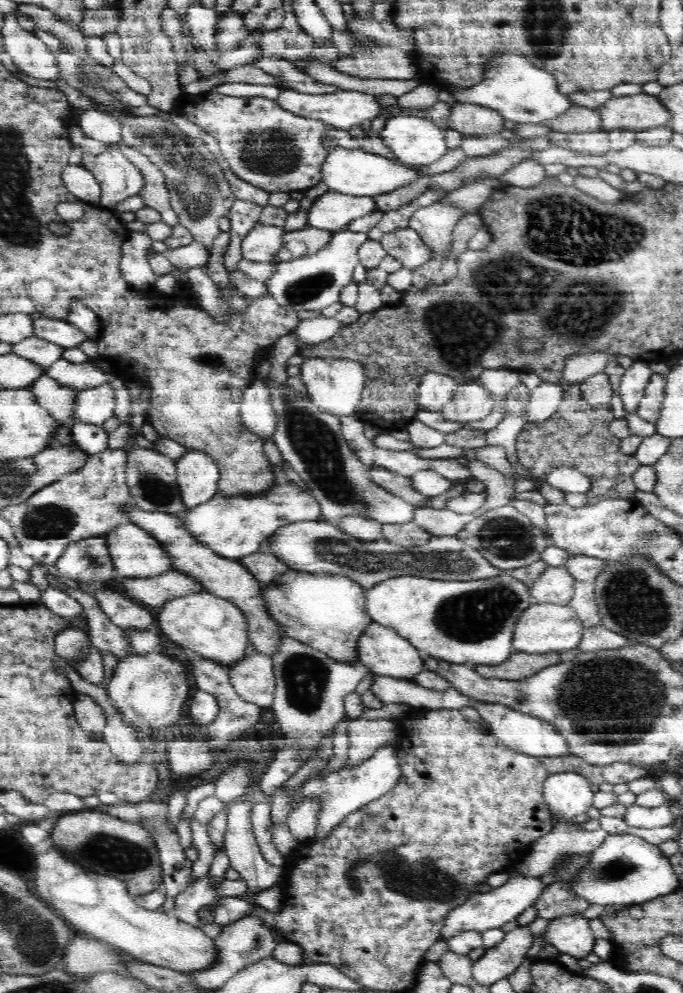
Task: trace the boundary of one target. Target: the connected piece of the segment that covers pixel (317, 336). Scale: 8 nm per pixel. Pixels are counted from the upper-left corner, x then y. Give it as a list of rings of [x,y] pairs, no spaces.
[[[318,316],[301,320],[293,330],[296,333],[298,345],[320,344],[324,340],[332,338],[343,327],[343,322],[332,318]]]

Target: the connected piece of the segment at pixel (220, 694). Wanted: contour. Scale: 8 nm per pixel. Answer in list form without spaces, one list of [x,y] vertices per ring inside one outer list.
[[[200,657],[198,661],[192,662],[192,668],[196,670],[196,690],[214,696],[219,704],[219,714],[210,725],[206,726],[203,733],[204,738],[210,742],[208,745],[212,748],[226,748],[228,742],[240,740],[246,734],[246,730],[260,720],[260,712],[263,712],[264,709],[257,706],[257,704],[243,700],[237,694],[237,690],[234,689],[230,681],[230,668],[226,665],[221,665],[220,663]]]

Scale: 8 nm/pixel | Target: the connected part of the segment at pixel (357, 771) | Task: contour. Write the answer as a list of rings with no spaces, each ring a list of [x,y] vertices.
[[[389,745],[380,747],[362,764],[343,766],[345,767],[354,768],[354,776],[352,772],[332,772],[326,778],[316,780],[316,774],[314,774],[302,786],[303,797],[311,800],[311,803],[319,804],[318,826],[316,826],[315,834],[318,837],[326,837],[341,820],[344,820],[351,812],[356,812],[364,804],[384,797],[396,786],[399,777],[402,776],[397,750]]]

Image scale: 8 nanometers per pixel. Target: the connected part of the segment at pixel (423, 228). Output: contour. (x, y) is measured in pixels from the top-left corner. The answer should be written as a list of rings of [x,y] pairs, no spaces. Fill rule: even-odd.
[[[436,202],[431,206],[420,208],[409,220],[409,228],[413,229],[420,235],[422,243],[432,251],[431,258],[436,258],[436,256],[442,256],[444,253],[449,253],[452,250],[454,244],[453,230],[456,226],[455,224],[462,217],[468,215],[466,211],[460,211],[460,209],[444,205],[444,203]]]

